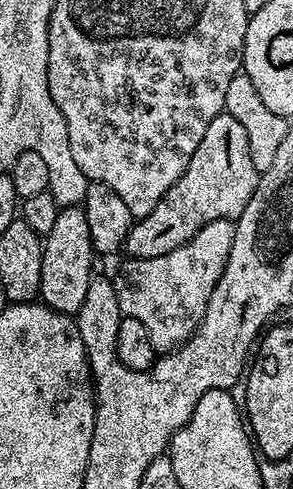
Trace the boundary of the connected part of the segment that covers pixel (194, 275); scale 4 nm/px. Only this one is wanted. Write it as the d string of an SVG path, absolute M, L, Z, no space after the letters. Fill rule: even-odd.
M230 219L209 221L192 237L188 243L165 253L165 257L149 257L148 259L128 258L127 263L119 267L119 276L114 276L115 292L119 309L123 315L137 317L145 330L149 332L149 341L153 341L156 353L170 353L186 344L199 328L199 322L205 317L205 309L209 305L209 297L229 261L229 249L233 249L235 224Z

